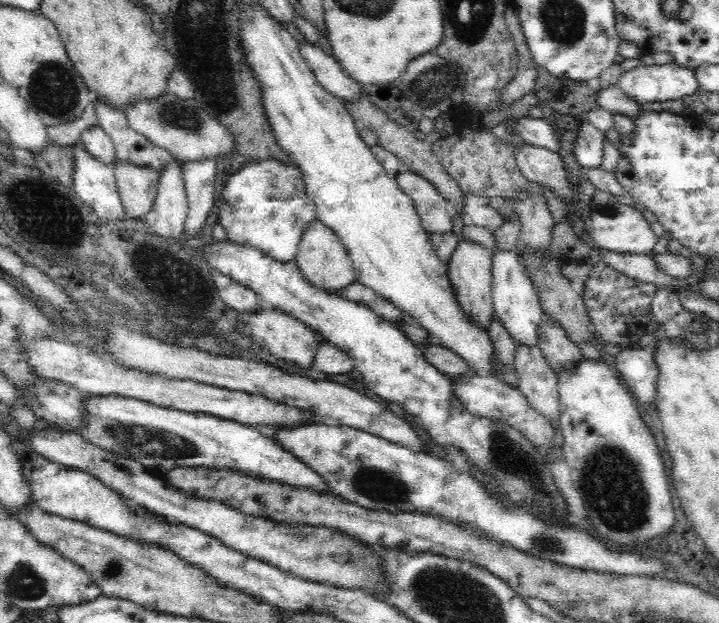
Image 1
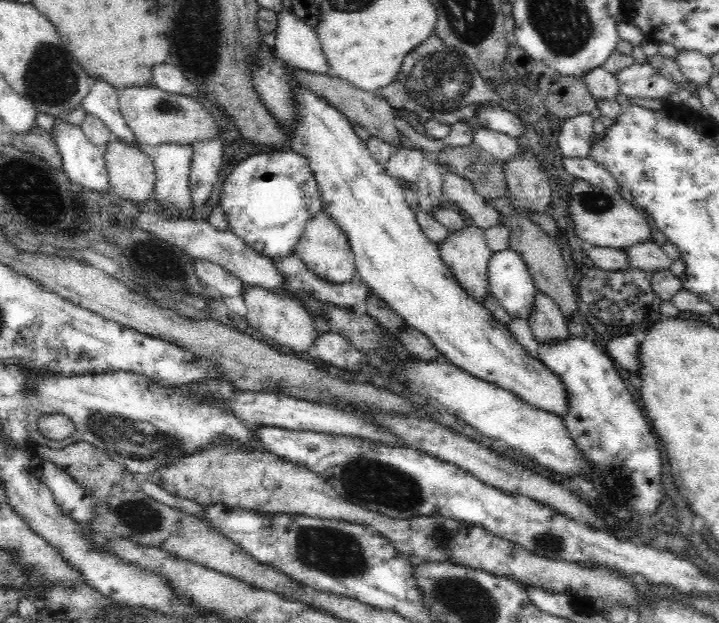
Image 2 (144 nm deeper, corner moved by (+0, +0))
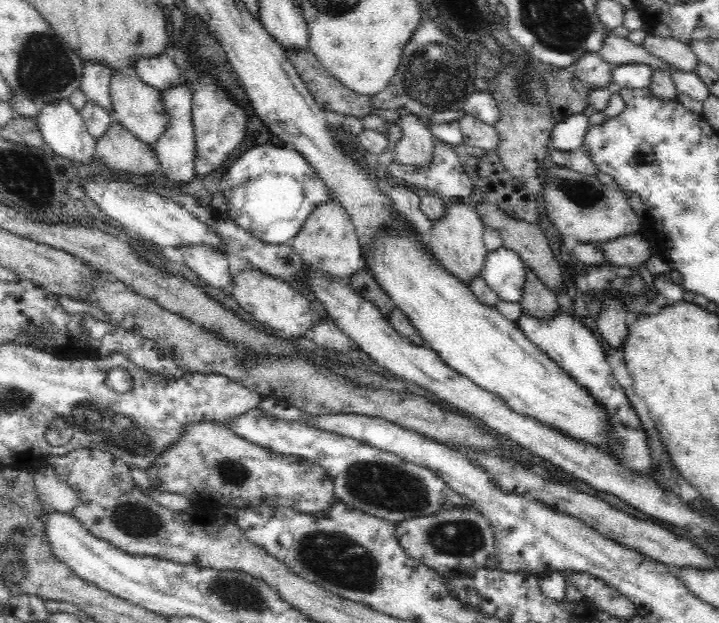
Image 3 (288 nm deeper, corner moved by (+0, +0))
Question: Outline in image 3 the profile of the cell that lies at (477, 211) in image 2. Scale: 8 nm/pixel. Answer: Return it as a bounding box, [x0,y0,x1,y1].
[388,138,474,200]

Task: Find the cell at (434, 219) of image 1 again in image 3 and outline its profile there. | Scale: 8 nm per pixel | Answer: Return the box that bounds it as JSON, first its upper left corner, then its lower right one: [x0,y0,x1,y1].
[392,108,434,166]

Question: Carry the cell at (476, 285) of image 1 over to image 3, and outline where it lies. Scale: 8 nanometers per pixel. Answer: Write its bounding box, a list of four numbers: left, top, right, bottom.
[428,204,488,284]

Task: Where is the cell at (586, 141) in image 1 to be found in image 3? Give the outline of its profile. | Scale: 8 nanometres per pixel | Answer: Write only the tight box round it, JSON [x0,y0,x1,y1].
[550,114,590,152]

